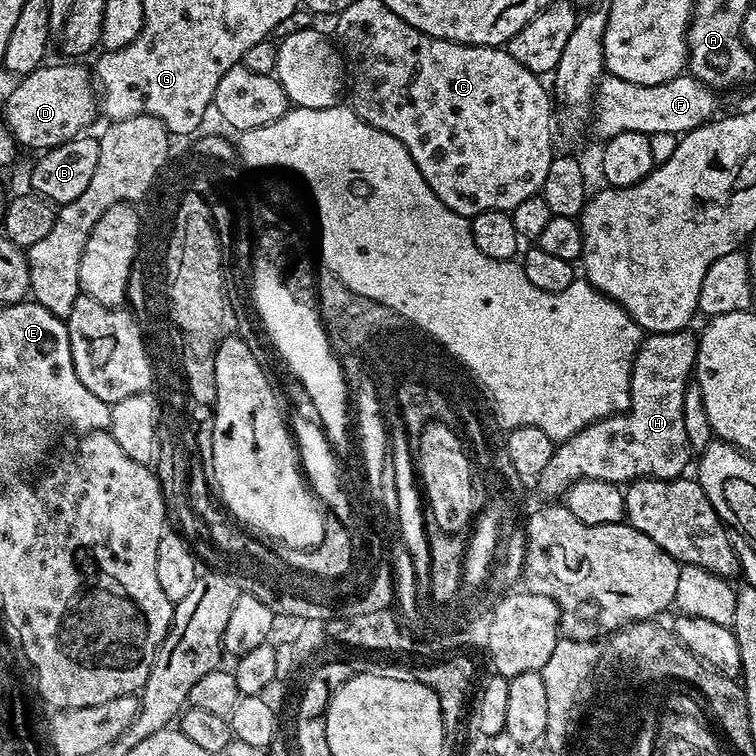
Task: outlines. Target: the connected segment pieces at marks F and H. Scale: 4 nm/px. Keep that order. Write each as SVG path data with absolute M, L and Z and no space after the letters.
M605 74L596 88L590 128L604 142L623 132L645 132L647 136L659 132L683 134L708 123L717 115L716 96L713 89L691 74L681 74L654 86L642 86Z
M691 331L653 332L645 335L640 348L632 359L630 378L630 406L623 414L607 416L594 422L569 440L556 445L550 463L538 478L538 485L548 498L560 498L569 486L579 480L601 480L611 484L627 486L633 480L675 480L685 475L690 449L686 438L686 425L682 423L682 398L686 394L696 366L697 337Z

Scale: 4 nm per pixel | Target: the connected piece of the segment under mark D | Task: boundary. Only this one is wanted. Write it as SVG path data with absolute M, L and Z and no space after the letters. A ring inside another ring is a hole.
M80 62L45 63L30 74L19 77L4 104L2 118L21 149L47 150L81 135L84 128L98 116L94 99L94 76Z

